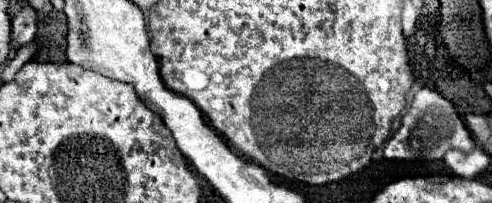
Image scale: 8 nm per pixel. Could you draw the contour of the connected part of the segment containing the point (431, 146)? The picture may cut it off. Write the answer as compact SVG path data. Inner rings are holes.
M422 88L420 92L414 94L414 100L412 100L410 108L406 110L406 114L402 116L400 126L402 126L402 130L398 128L396 134L384 146L384 156L388 160L418 160L418 158L420 160L426 160L426 158L440 160L444 156L444 152L448 150L448 144L450 144L450 148L458 148L458 150L466 150L466 152L476 146L470 132L466 130L464 122L460 120L456 108L452 106L452 102L430 88Z

